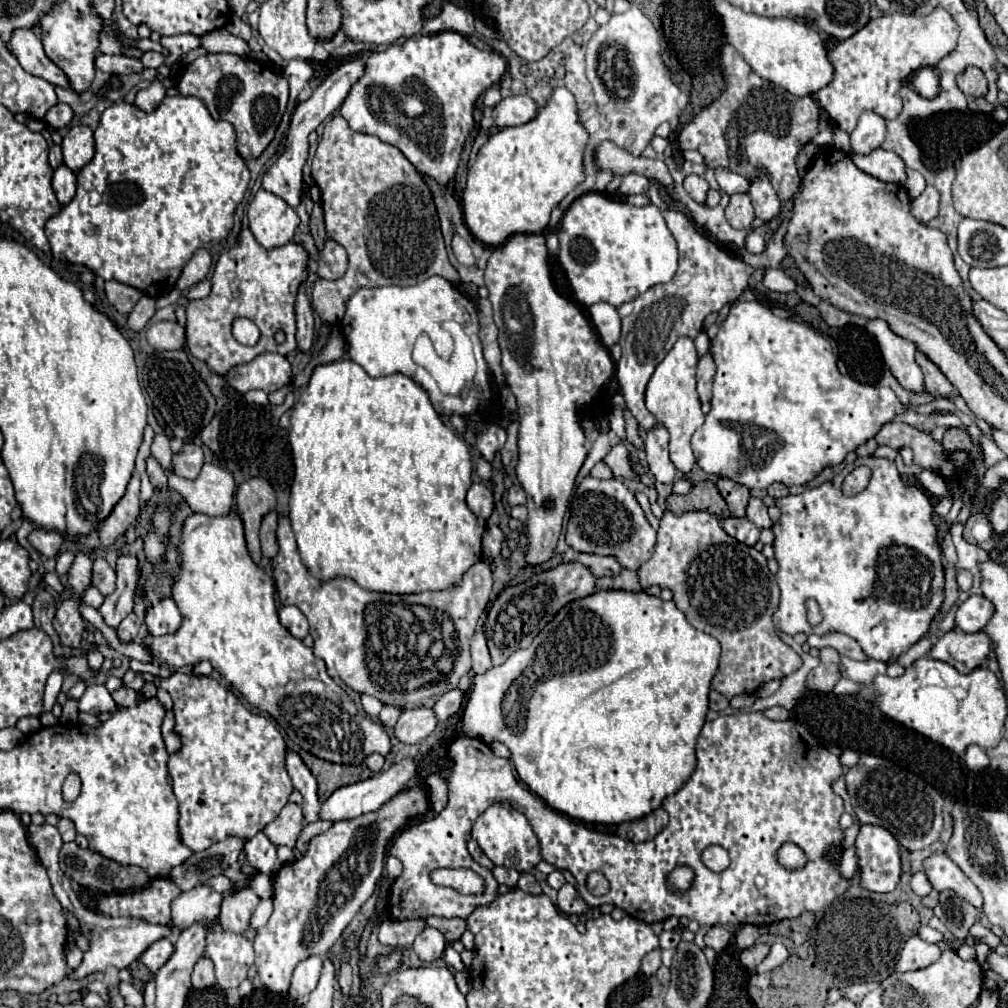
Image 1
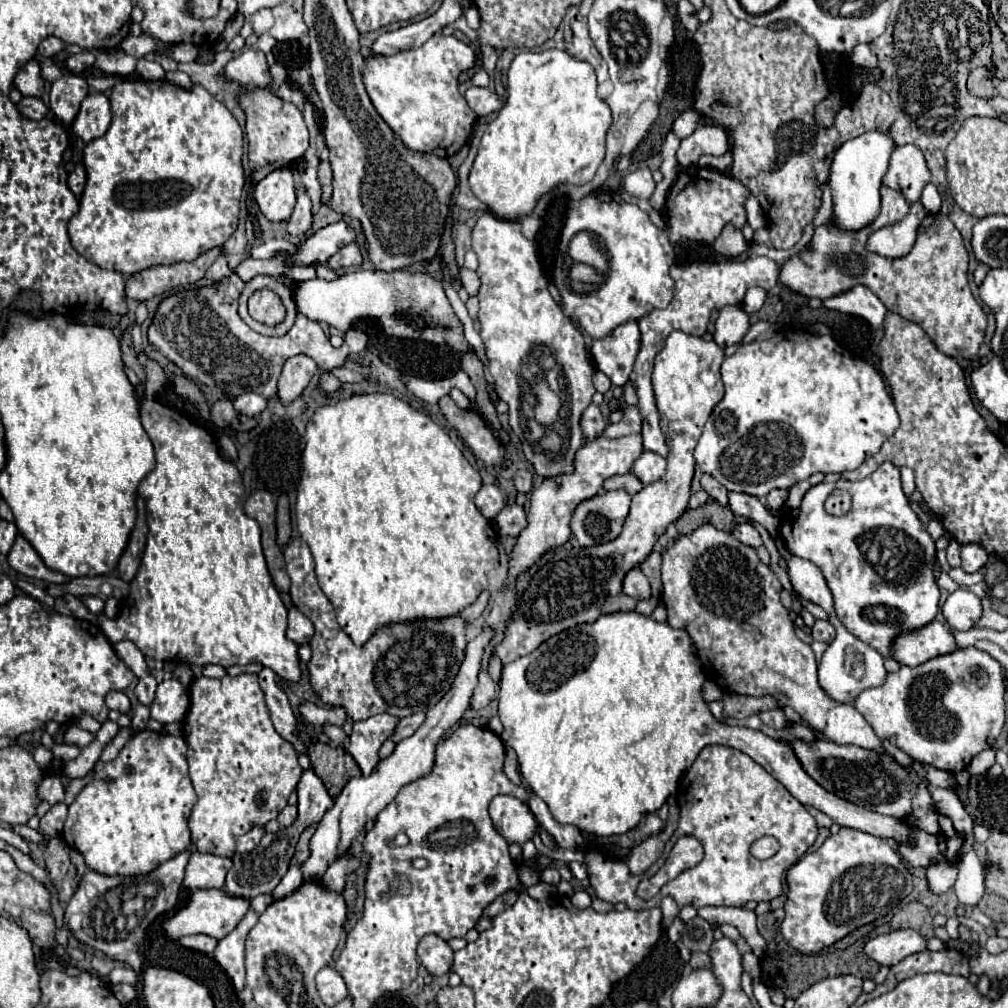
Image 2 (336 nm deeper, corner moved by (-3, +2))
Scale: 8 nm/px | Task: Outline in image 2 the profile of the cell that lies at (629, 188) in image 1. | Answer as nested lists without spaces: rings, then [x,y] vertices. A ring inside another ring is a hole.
[[[639,168],[635,172],[631,172],[625,182],[623,182],[623,188],[635,196],[635,198],[645,198],[649,200],[653,190],[655,190],[655,182],[651,178],[651,170],[649,168]]]

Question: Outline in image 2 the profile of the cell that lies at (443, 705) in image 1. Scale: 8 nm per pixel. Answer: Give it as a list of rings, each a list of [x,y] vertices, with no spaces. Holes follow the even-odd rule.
[[[411,714],[411,716],[407,716],[407,718],[401,718],[401,720],[397,722],[397,726],[395,726],[395,732],[393,732],[391,740],[393,740],[393,742],[399,742],[399,740],[411,736],[411,734],[423,724],[423,718],[425,718],[425,714]]]

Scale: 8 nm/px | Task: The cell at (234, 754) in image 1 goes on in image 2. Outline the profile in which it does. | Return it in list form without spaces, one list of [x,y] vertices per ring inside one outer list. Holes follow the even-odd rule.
[[[239,674],[239,676],[223,676],[219,680],[215,678],[195,678],[193,686],[193,700],[191,700],[191,706],[189,706],[189,712],[185,716],[185,722],[183,722],[183,738],[187,742],[187,762],[189,762],[189,776],[191,776],[191,782],[195,786],[195,792],[197,792],[197,804],[193,806],[193,812],[189,816],[189,830],[191,830],[191,840],[193,844],[197,846],[199,852],[209,852],[209,854],[215,854],[215,856],[225,856],[225,858],[231,858],[233,852],[235,852],[235,840],[249,832],[253,826],[265,826],[269,820],[275,820],[277,814],[287,806],[287,798],[289,794],[295,790],[297,782],[299,782],[299,774],[303,772],[301,766],[297,764],[297,750],[293,748],[291,742],[287,742],[283,736],[277,734],[277,730],[273,728],[271,724],[271,718],[269,718],[269,710],[267,710],[267,704],[265,704],[265,698],[263,698],[263,692],[259,690],[259,682],[257,682],[257,674]]]

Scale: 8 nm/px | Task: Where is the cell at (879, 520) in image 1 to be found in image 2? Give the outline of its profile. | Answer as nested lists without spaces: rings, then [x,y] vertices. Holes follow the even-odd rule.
[[[883,462],[871,476],[857,482],[821,482],[813,486],[805,494],[801,506],[795,510],[791,536],[785,538],[785,544],[793,556],[811,560],[821,568],[833,594],[839,620],[851,634],[873,646],[883,656],[889,656],[895,634],[925,626],[939,612],[939,586],[933,578],[935,542],[923,528],[919,516],[911,510],[909,500],[901,490],[899,468],[891,462]],[[835,488],[849,488],[851,510],[845,516],[831,516],[823,508],[827,496]]]

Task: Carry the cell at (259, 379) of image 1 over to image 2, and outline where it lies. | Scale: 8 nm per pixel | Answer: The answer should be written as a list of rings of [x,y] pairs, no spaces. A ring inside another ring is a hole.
[[[233,272],[229,278],[223,278],[221,282],[215,282],[211,286],[187,288],[187,290],[181,290],[181,292],[175,292],[175,294],[163,298],[155,310],[153,322],[149,326],[149,344],[159,354],[163,354],[167,360],[171,360],[175,366],[179,366],[183,370],[183,374],[193,382],[199,382],[205,386],[217,386],[229,396],[257,392],[265,398],[277,396],[277,378],[279,378],[281,368],[287,362],[287,358],[297,356],[297,354],[307,354],[315,360],[320,368],[331,372],[333,368],[345,366],[347,358],[351,356],[351,350],[359,348],[359,346],[349,346],[349,342],[345,342],[341,348],[333,348],[329,338],[325,336],[323,328],[315,320],[309,320],[301,312],[297,312],[295,324],[291,326],[291,330],[285,336],[269,338],[269,336],[263,336],[255,330],[251,330],[245,322],[241,322],[241,318],[237,314],[237,298],[243,288],[245,288],[245,282]]]

